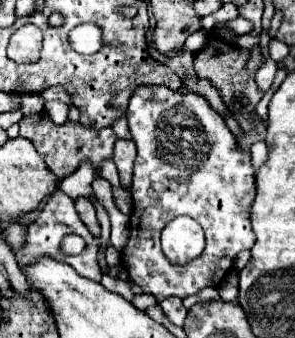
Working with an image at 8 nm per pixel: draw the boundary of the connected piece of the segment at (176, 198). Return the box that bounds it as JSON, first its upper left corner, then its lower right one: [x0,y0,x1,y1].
[123,85,255,301]

